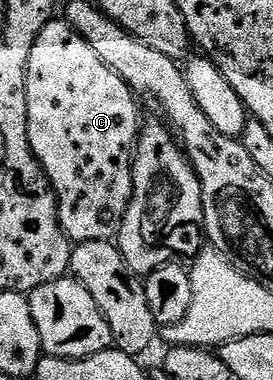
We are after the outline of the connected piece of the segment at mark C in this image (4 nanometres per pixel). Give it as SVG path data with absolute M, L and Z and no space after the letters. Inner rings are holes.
M52 20L36 36L32 56L28 56L26 95L28 140L34 159L42 166L54 189L58 219L66 237L74 244L92 240L111 241L122 226L122 217L126 215L134 191L132 168L134 145L138 143L140 133L139 99L128 83L116 76L116 72L112 72L100 56L96 56L92 44L88 44L88 40L77 34L65 20Z

